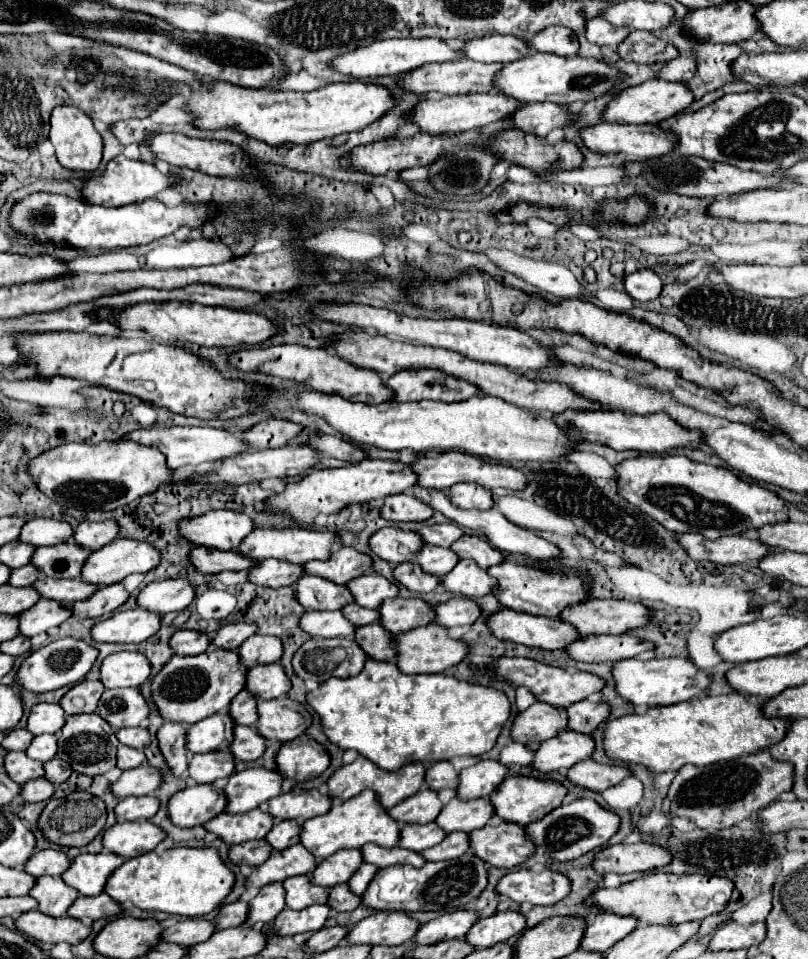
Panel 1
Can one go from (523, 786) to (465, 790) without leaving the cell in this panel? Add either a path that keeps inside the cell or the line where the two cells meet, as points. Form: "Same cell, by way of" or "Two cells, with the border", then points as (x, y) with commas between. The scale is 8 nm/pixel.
Two cells, with the border (489, 798), (492, 791), (497, 789), (498, 785), (508, 775)

